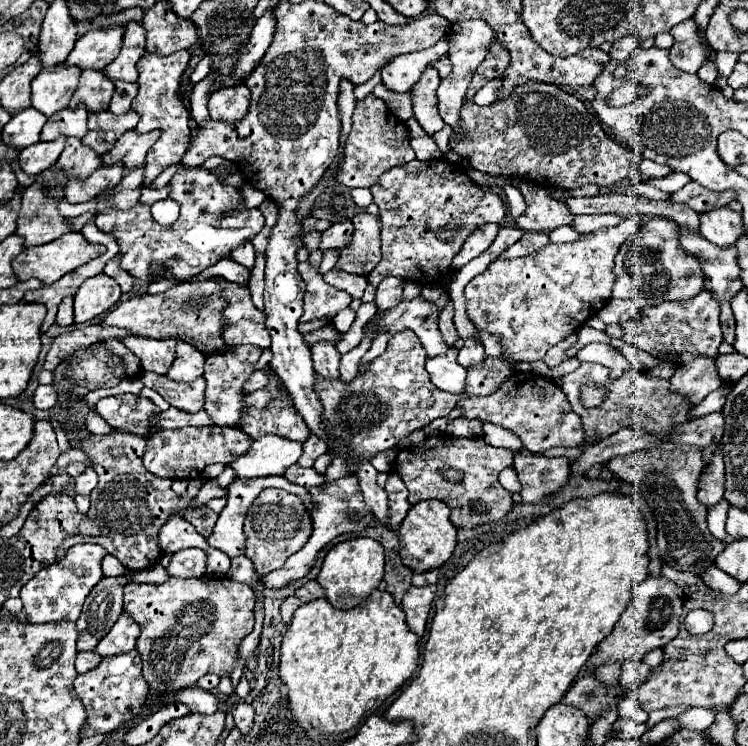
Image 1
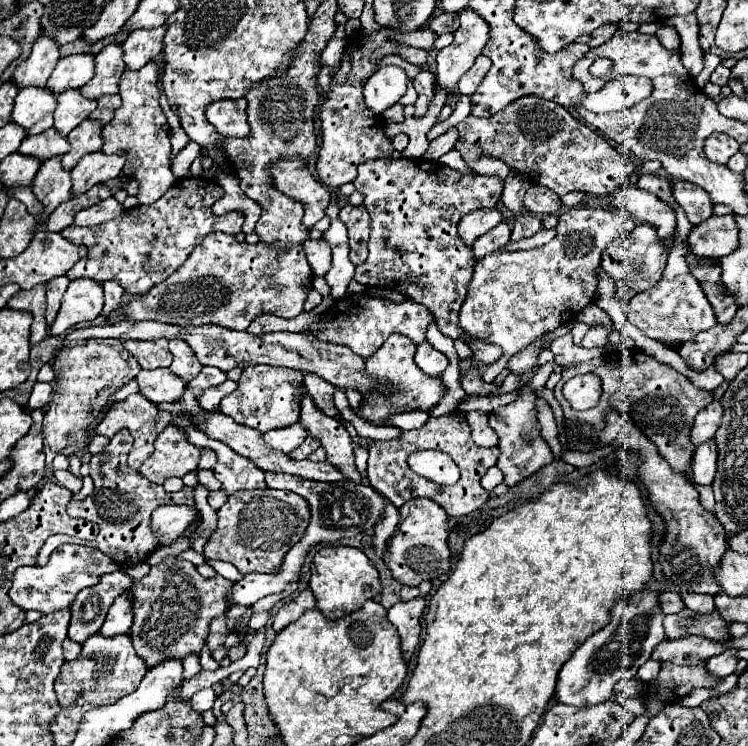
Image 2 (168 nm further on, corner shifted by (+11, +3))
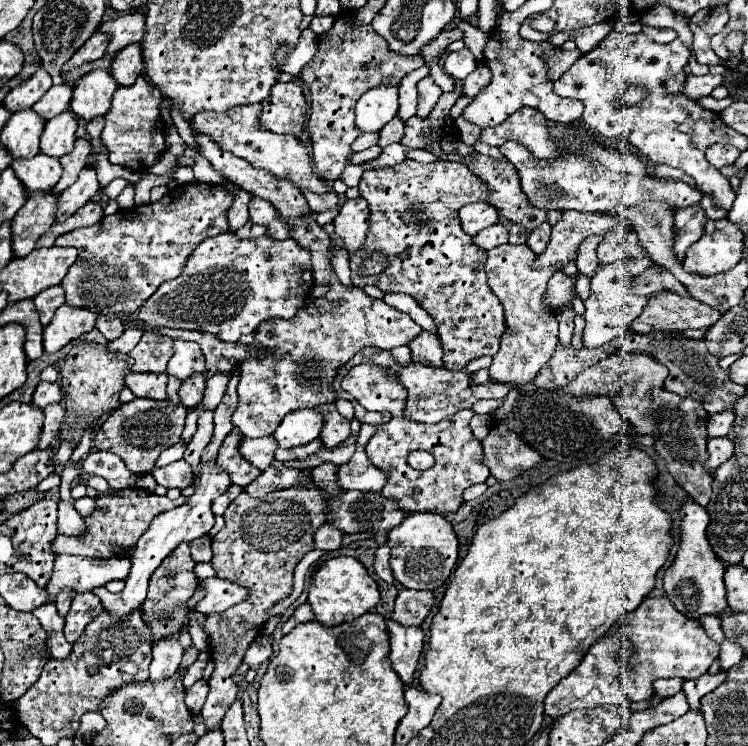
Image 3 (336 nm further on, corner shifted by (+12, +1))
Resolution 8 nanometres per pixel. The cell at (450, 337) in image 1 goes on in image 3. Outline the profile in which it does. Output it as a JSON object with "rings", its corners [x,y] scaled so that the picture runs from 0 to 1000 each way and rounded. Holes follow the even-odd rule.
{"rings":[[[540,214],[529,223],[487,228],[484,241],[479,247],[481,263],[489,265],[495,276],[495,308],[487,332],[481,332],[473,343],[468,343],[468,362],[473,383],[487,386],[489,381],[505,383],[511,391],[537,391],[556,399],[556,405],[580,426],[588,448],[588,458],[594,466],[594,493],[599,496],[618,496],[631,480],[639,477],[660,477],[668,464],[668,453],[676,445],[676,429],[671,408],[666,405],[663,394],[658,394],[650,365],[647,365],[647,346],[650,338],[631,324],[631,319],[615,306],[612,282],[628,271],[652,268],[658,255],[628,233],[626,223],[618,217],[580,217],[564,220],[556,214]],[[511,338],[519,349],[519,359],[508,367],[487,370],[484,351],[500,340]]]}

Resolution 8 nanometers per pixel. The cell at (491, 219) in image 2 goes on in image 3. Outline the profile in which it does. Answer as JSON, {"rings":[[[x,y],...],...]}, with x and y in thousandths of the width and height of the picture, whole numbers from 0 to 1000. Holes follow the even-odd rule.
{"rings":[[[652,271],[626,273],[615,282],[615,295],[618,295],[618,308],[628,316],[636,316],[642,308],[666,298],[666,282]]]}

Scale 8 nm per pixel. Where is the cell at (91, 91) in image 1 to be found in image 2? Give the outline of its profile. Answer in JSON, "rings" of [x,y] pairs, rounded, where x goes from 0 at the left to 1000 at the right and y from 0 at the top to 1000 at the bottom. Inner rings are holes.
{"rings":[[[87,121],[84,126],[76,129],[71,172],[82,182],[90,182],[103,166],[108,166],[127,147],[127,142],[130,142],[130,137],[114,134],[106,121]]]}

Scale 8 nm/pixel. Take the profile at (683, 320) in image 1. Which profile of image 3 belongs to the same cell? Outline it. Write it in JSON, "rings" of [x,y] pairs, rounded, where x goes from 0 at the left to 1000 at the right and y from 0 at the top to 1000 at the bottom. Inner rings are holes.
{"rings":[[[882,389],[866,397],[858,421],[845,432],[845,442],[853,448],[869,445],[912,445],[912,442],[944,442],[965,421],[939,408],[925,397],[909,397],[898,389]]]}

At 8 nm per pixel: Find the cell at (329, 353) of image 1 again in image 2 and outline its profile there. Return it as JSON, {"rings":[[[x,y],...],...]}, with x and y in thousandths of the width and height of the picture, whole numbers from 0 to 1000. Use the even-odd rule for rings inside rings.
{"rings":[[[408,501],[408,512],[405,515],[410,520],[410,528],[416,531],[416,536],[421,536],[421,544],[429,552],[434,552],[443,560],[456,560],[456,555],[451,552],[448,539],[445,539],[448,520],[440,512],[434,512],[432,507],[426,507],[424,501]]]}

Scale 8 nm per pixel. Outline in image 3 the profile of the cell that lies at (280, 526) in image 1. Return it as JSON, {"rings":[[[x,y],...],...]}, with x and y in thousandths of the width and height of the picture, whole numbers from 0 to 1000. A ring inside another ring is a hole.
{"rings":[[[420,646],[412,651],[390,651],[374,660],[364,660],[353,668],[337,668],[329,657],[324,657],[321,665],[302,681],[302,705],[283,721],[286,745],[281,756],[294,775],[334,786],[334,799],[332,804],[305,815],[299,823],[275,826],[273,834],[273,845],[281,855],[281,877],[289,887],[289,898],[278,909],[281,928],[267,952],[278,979],[294,976],[302,952],[316,938],[318,920],[310,903],[324,890],[326,874],[358,831],[358,815],[390,794],[393,761],[404,745],[417,737],[417,718],[436,700],[433,684],[433,662]]]}

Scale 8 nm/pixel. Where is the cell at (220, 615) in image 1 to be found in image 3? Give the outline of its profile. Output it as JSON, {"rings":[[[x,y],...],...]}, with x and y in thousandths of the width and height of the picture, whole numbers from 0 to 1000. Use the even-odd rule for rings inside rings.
{"rings":[[[246,729],[246,732],[238,732],[225,748],[219,748],[219,753],[203,769],[201,786],[198,786],[198,799],[195,799],[193,810],[187,812],[187,820],[190,820],[193,836],[201,842],[206,861],[241,850],[243,845],[251,842],[251,834],[254,834],[251,823],[259,820],[259,815],[251,815],[251,804],[259,796],[259,788],[265,786],[265,775],[259,769],[259,756],[262,753],[254,748],[254,735],[251,735],[251,729]]]}

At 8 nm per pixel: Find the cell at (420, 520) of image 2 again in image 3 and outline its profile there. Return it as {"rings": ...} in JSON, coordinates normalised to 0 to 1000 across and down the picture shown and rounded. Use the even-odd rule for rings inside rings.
{"rings":[[[553,686],[545,689],[529,708],[519,713],[521,732],[521,761],[527,777],[540,788],[583,791],[604,769],[612,751],[612,724],[604,702],[583,686]]]}

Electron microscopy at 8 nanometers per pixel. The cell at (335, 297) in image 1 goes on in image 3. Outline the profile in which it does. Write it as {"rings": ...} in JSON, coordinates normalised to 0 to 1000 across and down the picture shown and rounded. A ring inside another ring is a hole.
{"rings":[[[305,311],[267,324],[262,335],[254,340],[243,367],[233,375],[217,378],[217,383],[184,416],[184,426],[203,440],[225,437],[225,440],[267,442],[289,448],[299,458],[316,458],[321,450],[340,445],[356,429],[393,426],[417,383],[420,383],[417,340],[414,335],[404,332],[396,322],[390,319],[364,322],[358,316],[348,316],[342,322],[334,319],[321,322],[316,319],[313,311]]]}

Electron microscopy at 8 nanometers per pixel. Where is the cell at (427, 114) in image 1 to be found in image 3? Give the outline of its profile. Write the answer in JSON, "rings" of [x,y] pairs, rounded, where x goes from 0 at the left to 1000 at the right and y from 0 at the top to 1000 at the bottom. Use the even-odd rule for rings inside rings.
{"rings":[[[570,102],[567,107],[559,110],[559,155],[570,158],[575,153],[575,147],[583,142],[586,131],[588,131],[591,121],[583,115],[583,110]]]}

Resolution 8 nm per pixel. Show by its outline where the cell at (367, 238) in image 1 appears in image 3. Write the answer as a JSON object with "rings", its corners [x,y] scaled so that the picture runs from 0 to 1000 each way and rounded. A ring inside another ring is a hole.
{"rings":[[[484,263],[476,268],[463,268],[444,300],[449,314],[457,319],[460,332],[471,343],[489,324],[489,311],[495,306],[495,282],[489,268]]]}

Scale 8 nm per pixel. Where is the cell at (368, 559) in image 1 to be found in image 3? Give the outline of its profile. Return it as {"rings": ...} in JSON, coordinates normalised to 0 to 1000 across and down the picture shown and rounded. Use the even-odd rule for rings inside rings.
{"rings":[[[449,745],[436,751],[414,780],[412,807],[433,839],[449,839],[457,834],[476,831],[487,820],[497,818],[508,804],[508,791],[500,775],[492,769],[487,756],[471,745]]]}

